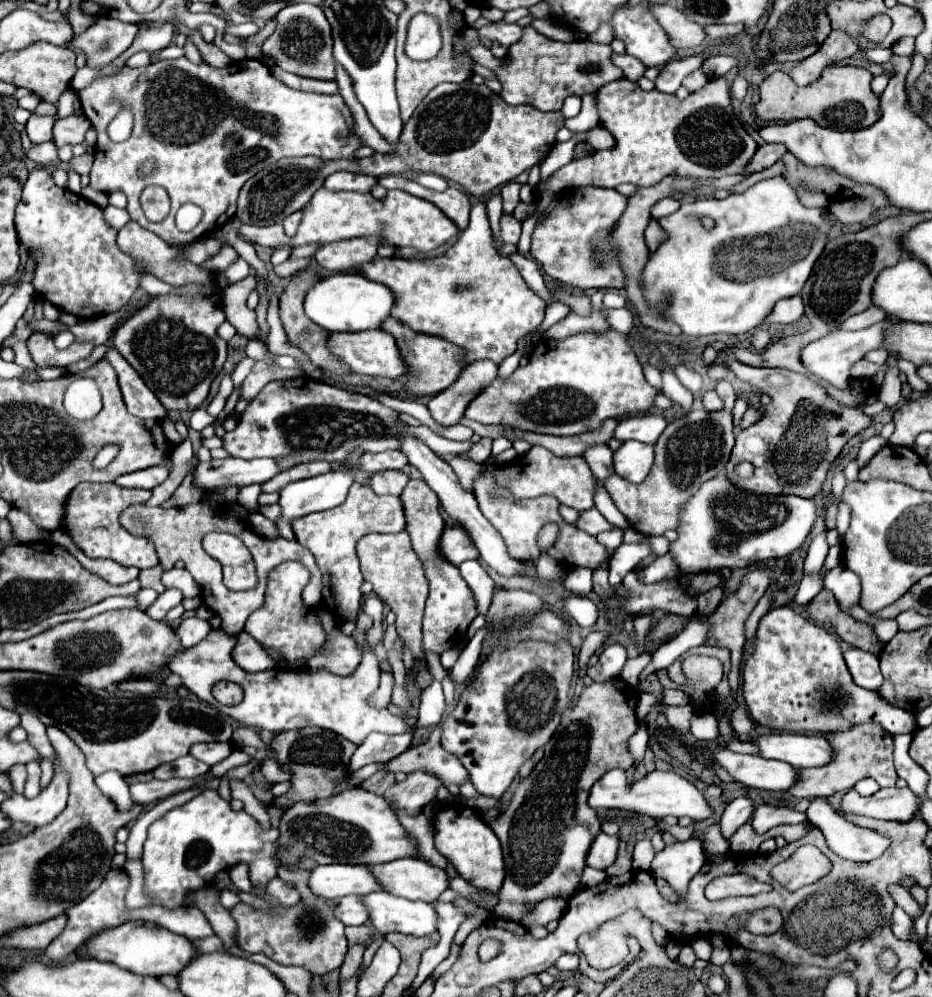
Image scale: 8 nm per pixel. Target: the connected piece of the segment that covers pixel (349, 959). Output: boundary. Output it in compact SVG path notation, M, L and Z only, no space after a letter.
M356 943L356 945L350 945L350 947L348 947L346 959L344 959L342 967L340 967L340 979L348 979L348 977L352 977L352 975L358 971L358 967L360 967L360 963L362 963L362 953L364 953L364 949L366 949L364 943Z

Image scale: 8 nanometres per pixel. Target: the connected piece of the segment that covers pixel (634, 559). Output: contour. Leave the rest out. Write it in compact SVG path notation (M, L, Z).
M646 541L636 544L622 543L609 560L609 583L617 587L624 577L651 554L650 544Z

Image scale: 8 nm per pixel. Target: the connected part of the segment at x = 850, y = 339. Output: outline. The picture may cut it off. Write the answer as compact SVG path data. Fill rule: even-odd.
M880 321L880 323L876 323L876 325L868 327L868 329L862 329L862 331L834 331L830 335L806 345L802 349L802 363L814 375L818 375L818 377L826 379L828 383L844 389L844 385L850 381L852 365L856 361L860 361L868 351L882 347L884 337L886 337L886 329L888 329L888 323Z

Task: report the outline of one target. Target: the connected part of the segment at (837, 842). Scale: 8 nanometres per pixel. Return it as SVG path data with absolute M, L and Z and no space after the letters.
M812 799L812 801L810 801L810 807L808 807L808 811L806 811L806 815L808 815L808 821L810 821L810 823L814 823L818 829L822 829L830 851L834 851L838 857L848 859L848 861L874 861L874 859L878 859L878 857L890 847L890 843L892 843L888 835L882 835L882 833L878 833L878 831L874 831L874 829L858 827L858 825L846 821L840 813L834 811L834 807L832 807L826 799Z

